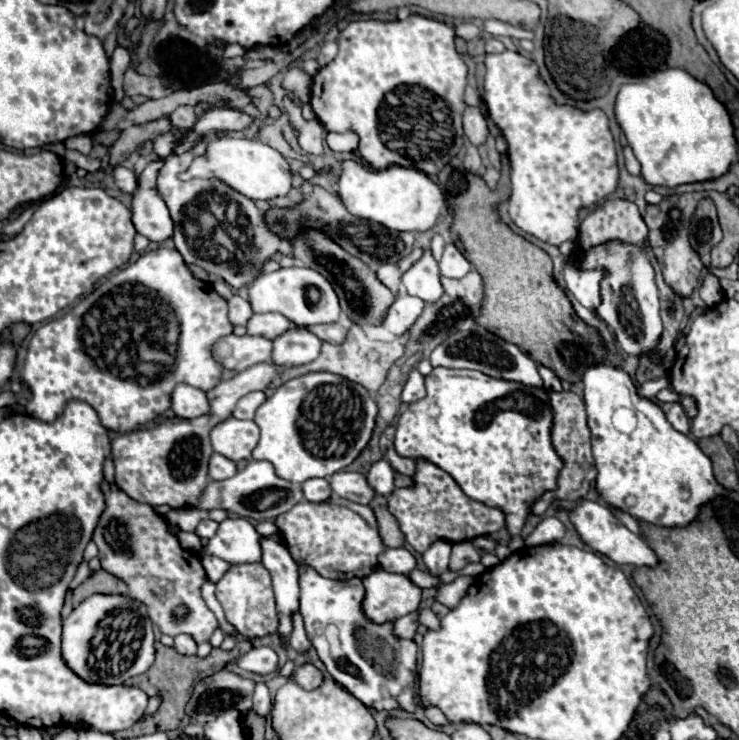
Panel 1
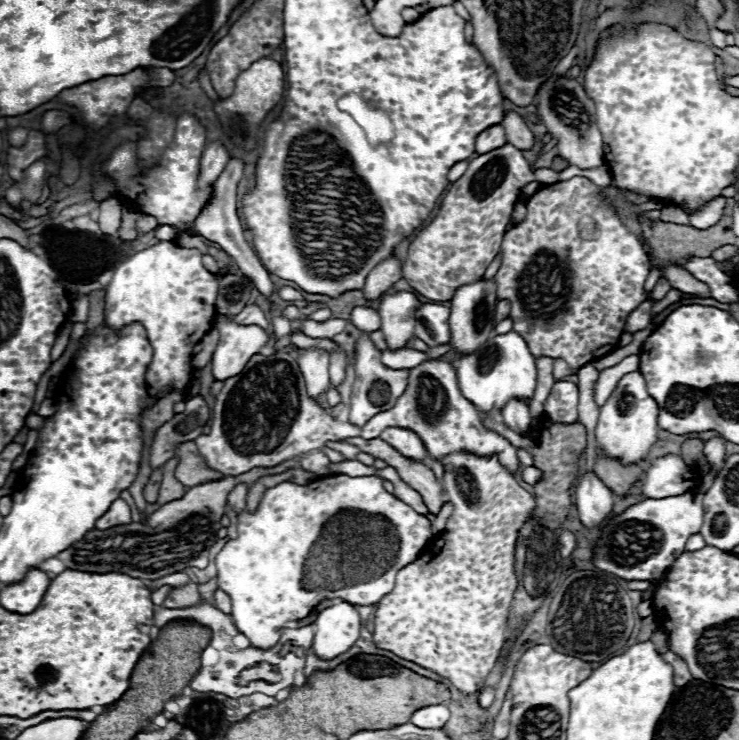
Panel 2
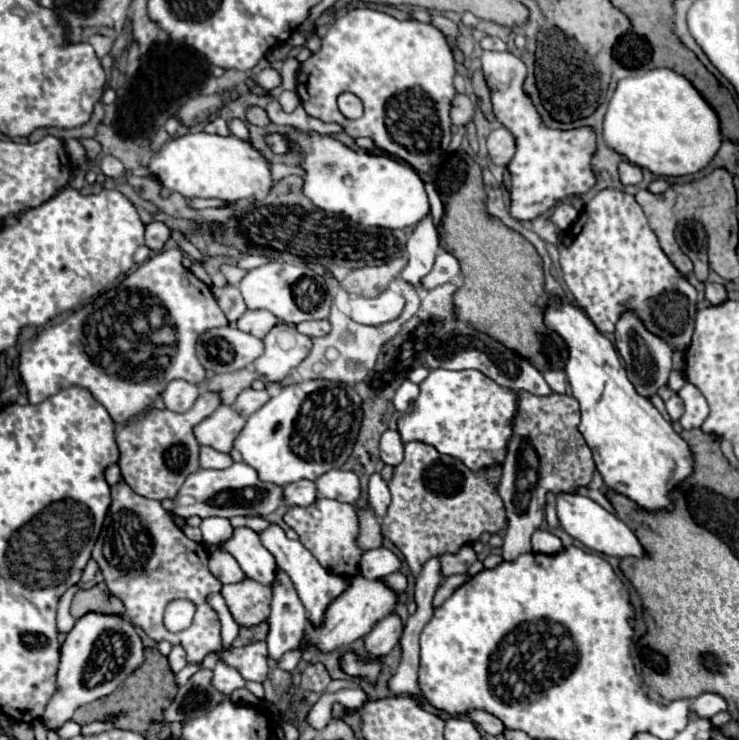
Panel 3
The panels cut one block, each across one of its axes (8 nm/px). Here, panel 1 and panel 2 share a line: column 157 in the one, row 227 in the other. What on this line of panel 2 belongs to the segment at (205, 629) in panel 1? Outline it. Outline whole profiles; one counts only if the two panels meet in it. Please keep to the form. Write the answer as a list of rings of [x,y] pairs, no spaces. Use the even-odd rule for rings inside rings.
[[[582,176],[540,186],[526,202],[526,218],[504,234],[500,246],[502,264],[494,278],[498,282],[498,300],[512,302],[514,330],[526,338],[534,356],[562,358],[574,372],[616,350],[626,318],[646,300],[644,282],[650,272],[650,260],[642,244],[626,230],[612,208],[598,202],[596,192],[596,184]]]

